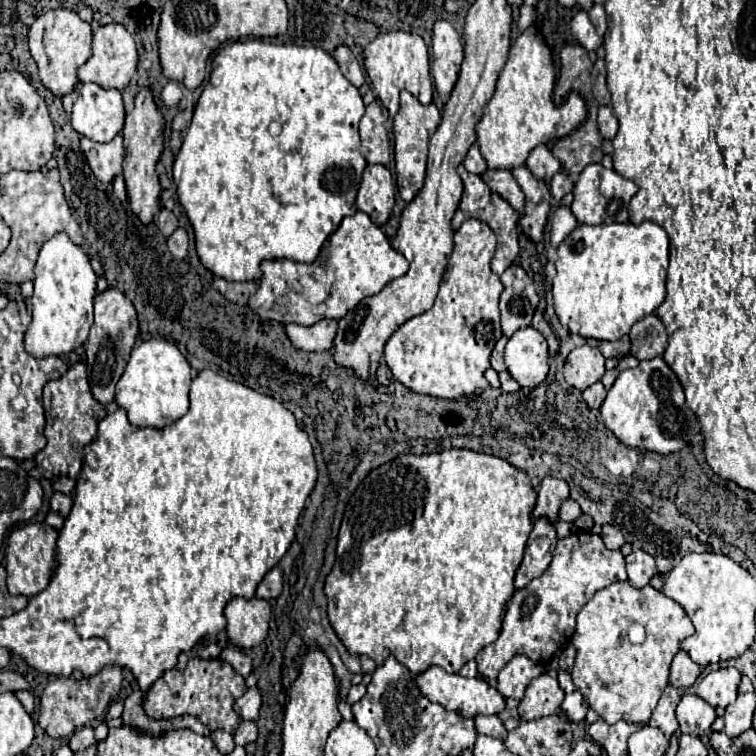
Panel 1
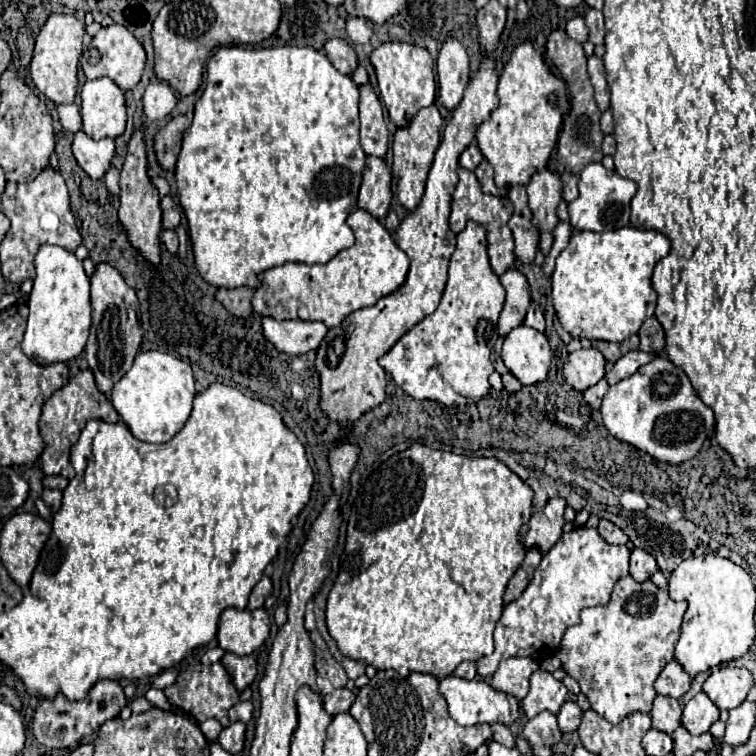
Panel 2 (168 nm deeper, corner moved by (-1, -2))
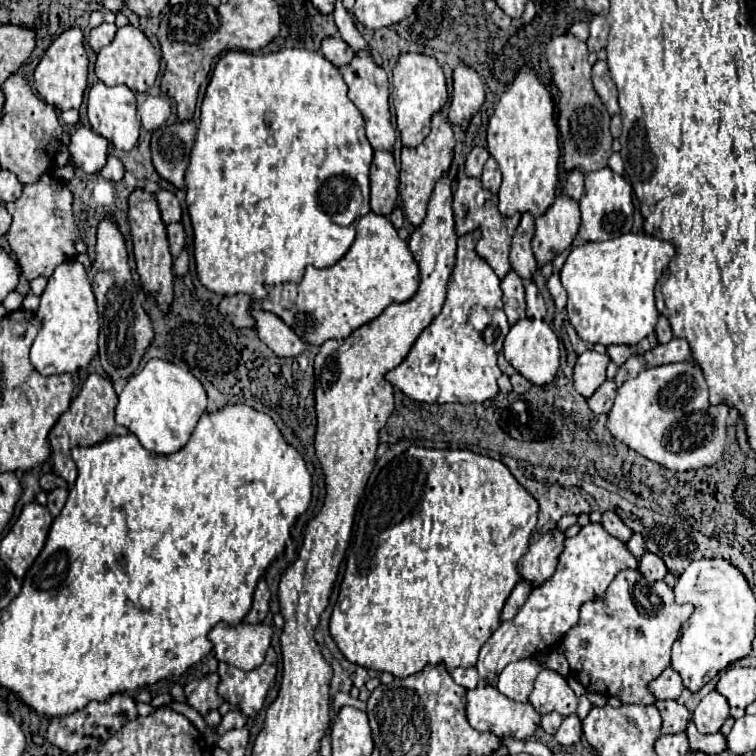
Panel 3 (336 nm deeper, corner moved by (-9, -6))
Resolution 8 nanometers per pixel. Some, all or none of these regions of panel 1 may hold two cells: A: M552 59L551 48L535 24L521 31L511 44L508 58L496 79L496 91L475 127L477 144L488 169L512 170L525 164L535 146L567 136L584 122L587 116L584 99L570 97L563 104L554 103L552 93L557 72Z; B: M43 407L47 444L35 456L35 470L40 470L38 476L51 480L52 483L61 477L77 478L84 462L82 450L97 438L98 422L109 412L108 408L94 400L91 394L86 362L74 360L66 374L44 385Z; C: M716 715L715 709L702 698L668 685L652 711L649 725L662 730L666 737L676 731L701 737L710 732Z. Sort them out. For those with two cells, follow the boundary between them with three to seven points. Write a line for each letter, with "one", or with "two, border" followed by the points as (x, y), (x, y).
A: one
B: one
C: two, border (682, 692), (674, 711), (679, 730)

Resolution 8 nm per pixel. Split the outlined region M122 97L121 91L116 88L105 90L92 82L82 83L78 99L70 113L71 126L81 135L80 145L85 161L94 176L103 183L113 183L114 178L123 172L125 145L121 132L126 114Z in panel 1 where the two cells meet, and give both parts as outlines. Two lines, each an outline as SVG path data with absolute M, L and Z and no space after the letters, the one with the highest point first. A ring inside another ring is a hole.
M92 82L82 83L70 122L72 128L93 142L106 143L121 135L125 123L123 95L116 88L104 88Z
M117 135L106 143L93 142L88 137L81 137L80 145L85 161L100 182L113 183L116 176L122 175L125 155L123 135Z

